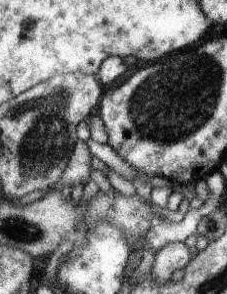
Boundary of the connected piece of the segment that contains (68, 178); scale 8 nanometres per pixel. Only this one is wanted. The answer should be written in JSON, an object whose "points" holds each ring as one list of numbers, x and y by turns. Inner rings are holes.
{"points":[[77,141,74,145,69,163,63,171,63,177,53,190,61,190,63,187,75,187,79,183,88,183,91,180,91,152,85,141]]}

